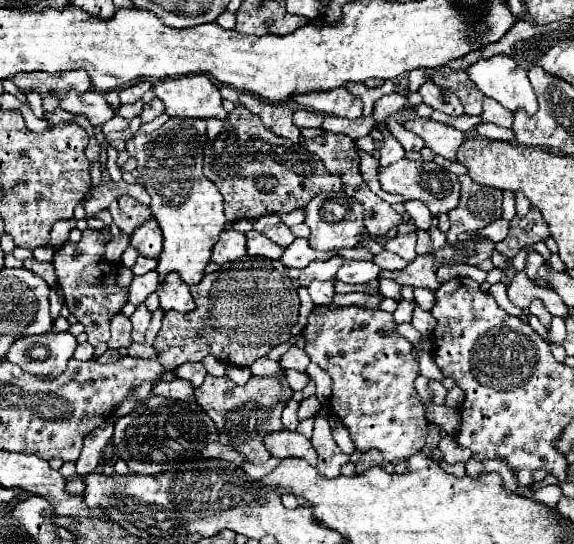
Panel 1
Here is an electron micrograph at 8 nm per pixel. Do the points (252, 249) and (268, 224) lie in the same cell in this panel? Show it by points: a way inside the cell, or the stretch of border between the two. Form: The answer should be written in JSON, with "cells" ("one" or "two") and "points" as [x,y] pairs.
{"cells":"two","points":[[253,230],[258,231],[261,235],[264,235],[265,237],[268,237],[271,241],[274,241],[277,245],[279,245],[279,247],[282,248]]}

